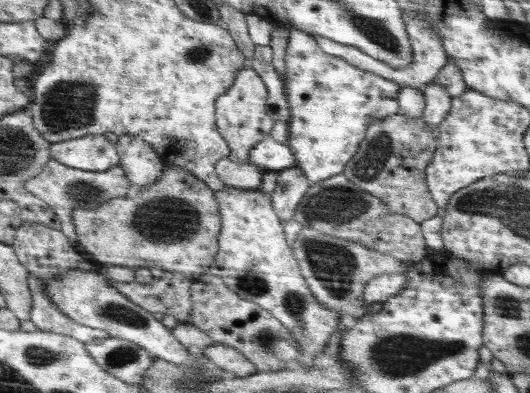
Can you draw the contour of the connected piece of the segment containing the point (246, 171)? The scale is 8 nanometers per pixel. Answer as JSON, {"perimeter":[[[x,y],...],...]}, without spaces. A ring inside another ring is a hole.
{"perimeter":[[[222,158],[218,161],[216,171],[218,178],[222,178],[226,185],[244,188],[244,190],[258,189],[258,184],[264,174],[264,170],[254,164],[238,164],[229,158]]]}

